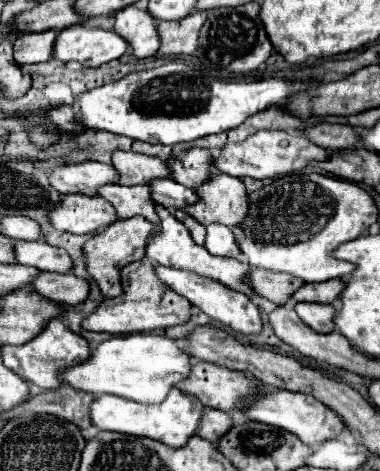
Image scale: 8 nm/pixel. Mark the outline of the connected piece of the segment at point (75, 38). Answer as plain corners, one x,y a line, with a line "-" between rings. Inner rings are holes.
77,24
59,32
55,40
55,58
61,62
77,60
85,68
97,68
121,58
127,48
127,40
113,30

